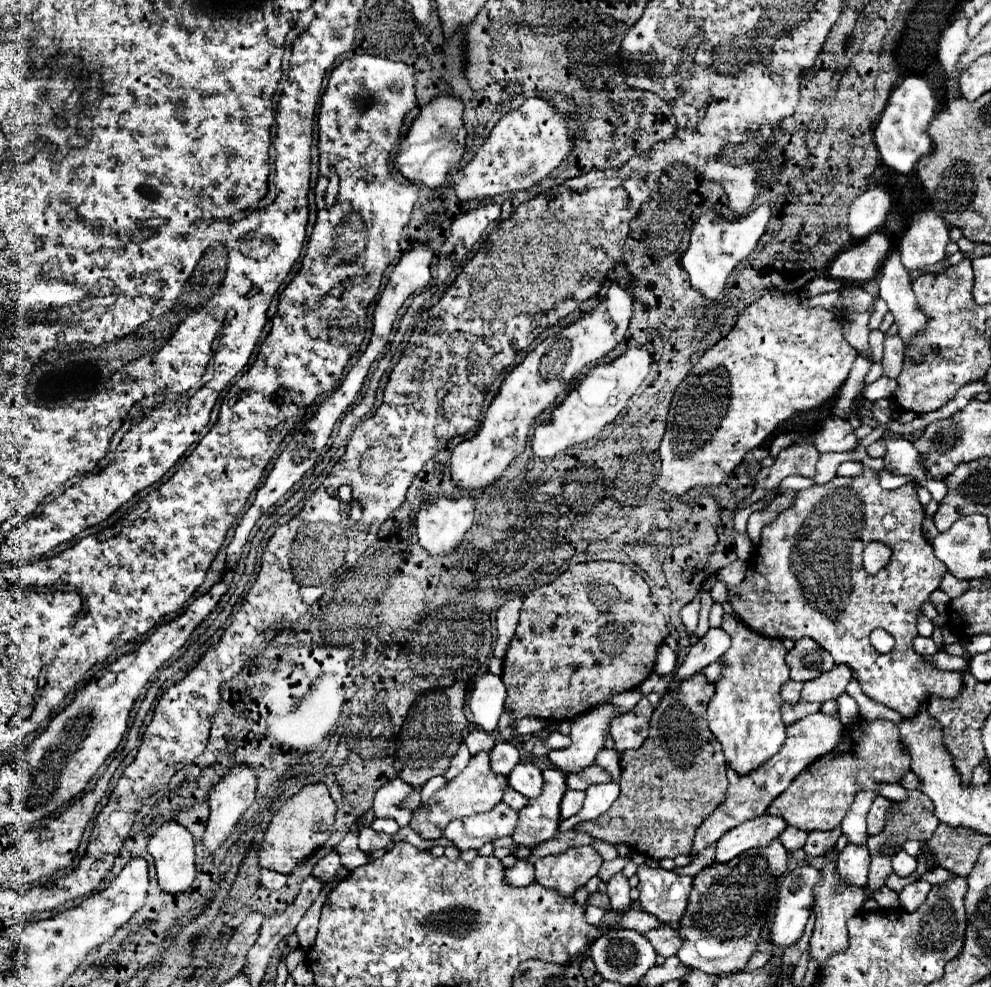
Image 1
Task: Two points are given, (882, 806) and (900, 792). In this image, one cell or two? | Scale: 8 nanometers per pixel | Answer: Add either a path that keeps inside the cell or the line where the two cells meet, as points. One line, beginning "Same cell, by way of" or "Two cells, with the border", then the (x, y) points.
Two cells, with the border (880, 795), (884, 796), (885, 798), (890, 798), (891, 800), (896, 800), (897, 802), (899, 802)

